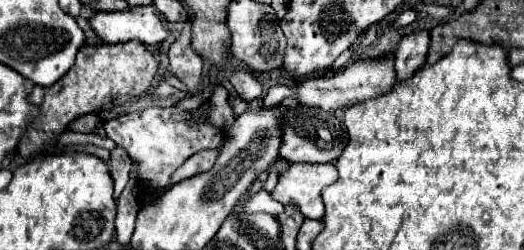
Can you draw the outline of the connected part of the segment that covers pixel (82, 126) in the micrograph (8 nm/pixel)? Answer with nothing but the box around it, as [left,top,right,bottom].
[69,114,103,132]

